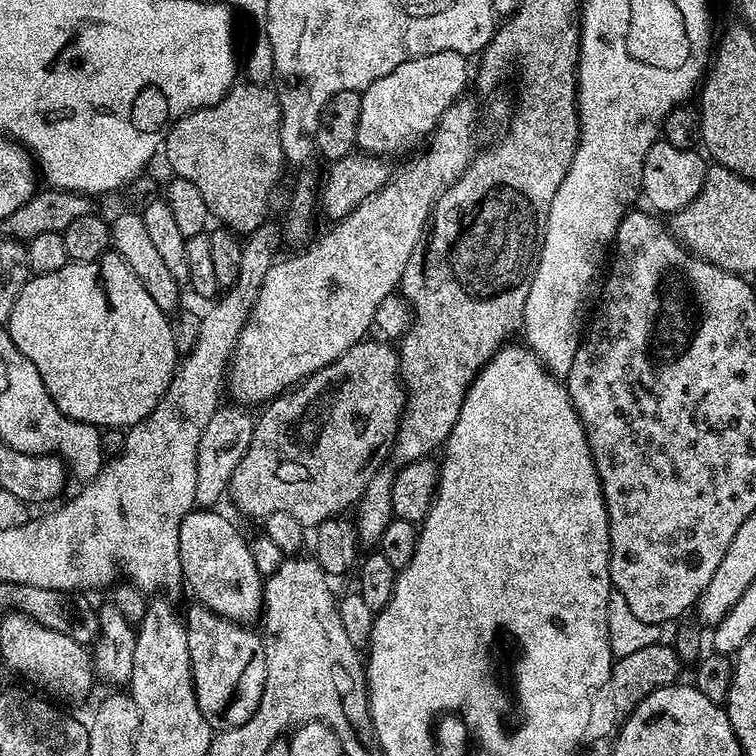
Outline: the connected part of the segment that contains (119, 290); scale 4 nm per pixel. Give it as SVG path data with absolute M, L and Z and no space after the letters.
M105 254L99 256L94 262L85 264L70 262L66 266L62 266L62 270L54 270L50 274L41 276L33 275L26 282L26 286L22 286L22 290L14 302L14 314L10 314L6 327L10 338L14 338L14 346L18 346L18 350L22 350L22 354L26 354L26 358L30 358L30 362L34 362L38 374L42 374L42 382L46 386L50 398L54 398L60 413L83 424L95 424L101 430L127 430L132 425L146 419L154 410L154 406L158 406L162 394L166 394L172 376L176 372L178 353L174 346L174 334L169 317L162 310L158 310L154 298L150 298L150 294L146 294L146 286L142 286L142 282L138 282L134 270L130 270L130 266L125 260L115 254Z

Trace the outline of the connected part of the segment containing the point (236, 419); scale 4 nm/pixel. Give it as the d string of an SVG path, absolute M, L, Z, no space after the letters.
M237 404L221 405L206 424L198 442L196 503L199 507L215 509L220 499L225 499L226 491L231 485L234 470L249 448L253 436L255 419L245 407Z

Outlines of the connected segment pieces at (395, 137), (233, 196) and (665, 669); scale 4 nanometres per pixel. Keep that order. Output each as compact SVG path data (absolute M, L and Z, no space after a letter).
M442 50L438 54L426 54L410 62L402 62L390 70L386 78L378 78L360 93L362 118L358 118L356 148L381 158L389 158L400 152L404 144L412 144L419 136L427 137L436 123L446 114L455 100L465 95L464 87L470 84L469 57L454 50Z
M237 83L222 99L214 102L210 107L199 108L183 116L183 118L169 130L168 137L164 139L162 156L168 159L168 164L173 168L173 173L175 173L176 176L186 178L186 182L194 182L194 186L198 186L198 191L202 194L202 198L206 198L208 214L213 221L219 222L223 227L232 229L232 231L237 234L249 234L255 231L256 228L260 227L261 224L269 219L268 199L271 198L272 191L275 190L276 183L280 180L280 171L286 168L284 151L282 150L282 142L280 141L280 103L278 102L275 91L263 83Z
M657 642L645 646L643 650L621 656L613 663L612 673L606 686L598 690L590 708L590 726L586 726L584 735L587 743L600 744L603 740L611 741L624 725L624 719L634 711L638 702L642 702L642 698L646 698L654 690L664 688L667 684L675 684L681 679L680 656L671 643L664 643Z

